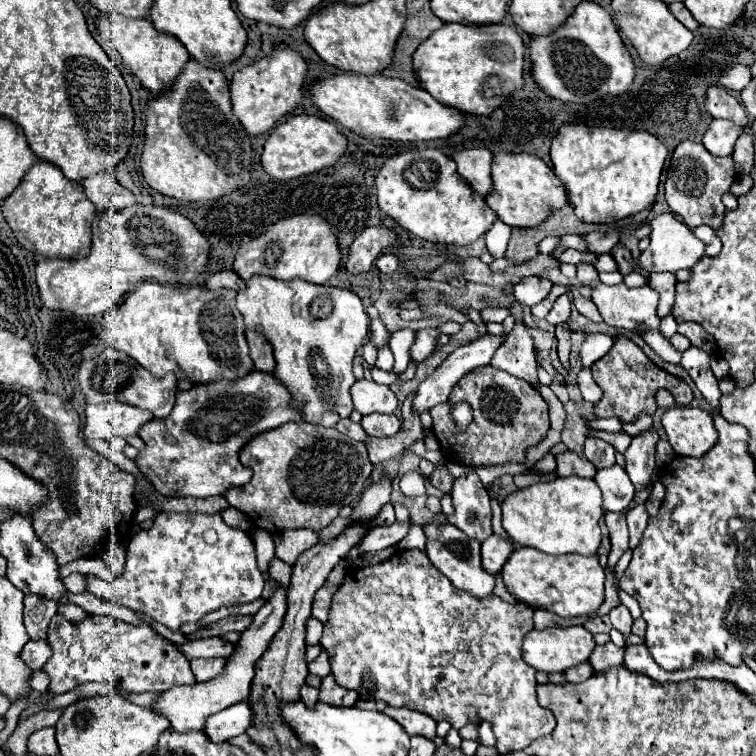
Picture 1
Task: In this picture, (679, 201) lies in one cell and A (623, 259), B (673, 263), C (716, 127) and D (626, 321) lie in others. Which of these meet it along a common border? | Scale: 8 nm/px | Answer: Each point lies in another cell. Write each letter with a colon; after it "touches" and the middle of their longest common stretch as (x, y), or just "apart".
A: apart
B: touches (682, 221)
C: touches (711, 152)
D: apart

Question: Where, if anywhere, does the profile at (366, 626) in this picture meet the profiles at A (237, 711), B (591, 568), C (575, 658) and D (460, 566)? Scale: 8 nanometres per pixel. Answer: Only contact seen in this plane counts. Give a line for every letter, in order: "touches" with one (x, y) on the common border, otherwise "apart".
A: apart
B: touches (527, 604)
C: touches (521, 652)
D: touches (453, 583)

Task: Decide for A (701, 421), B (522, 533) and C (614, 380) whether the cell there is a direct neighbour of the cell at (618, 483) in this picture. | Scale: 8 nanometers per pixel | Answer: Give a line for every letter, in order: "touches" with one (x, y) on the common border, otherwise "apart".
A: apart
B: touches (600, 494)
C: apart

